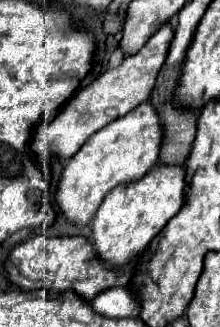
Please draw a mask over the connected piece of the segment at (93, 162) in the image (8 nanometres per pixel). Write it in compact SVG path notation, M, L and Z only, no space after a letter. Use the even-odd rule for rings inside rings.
M148 102L140 104L120 120L104 126L100 132L96 132L96 136L90 136L88 144L84 144L84 148L80 148L80 152L68 160L58 182L56 204L60 206L66 220L76 226L86 226L112 188L138 182L156 164L160 144L160 120Z

